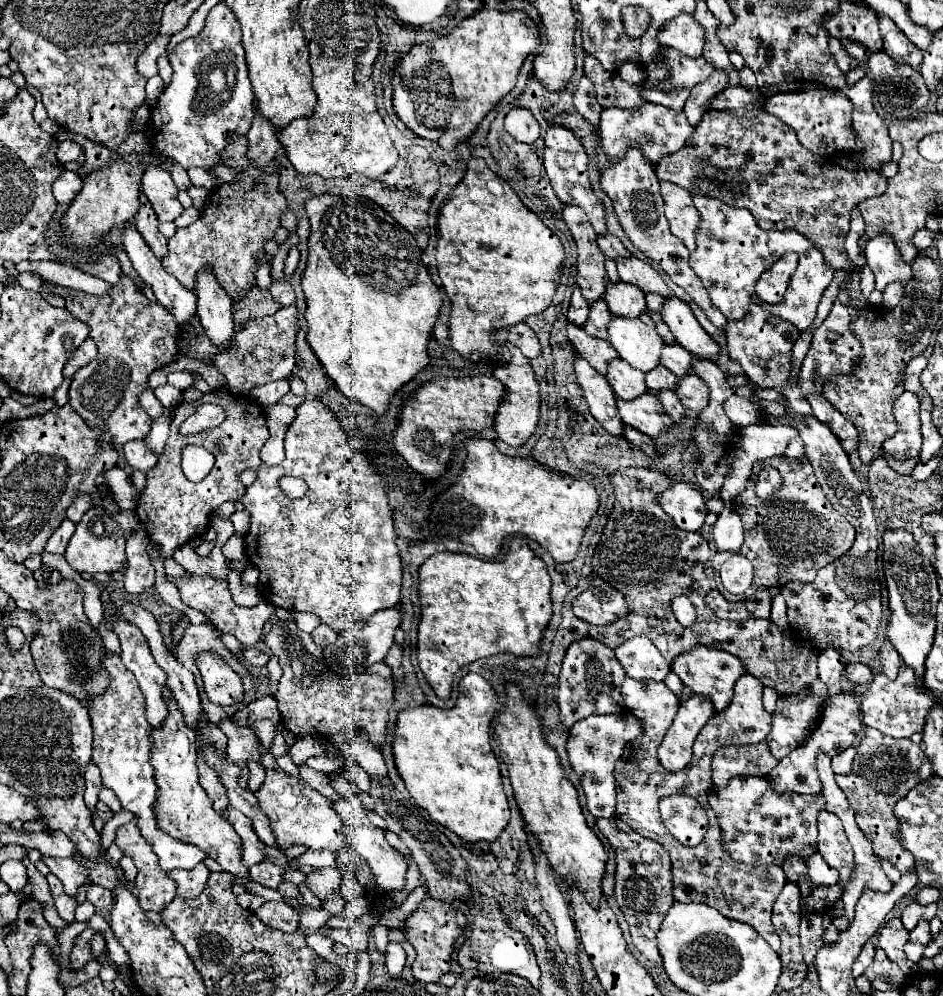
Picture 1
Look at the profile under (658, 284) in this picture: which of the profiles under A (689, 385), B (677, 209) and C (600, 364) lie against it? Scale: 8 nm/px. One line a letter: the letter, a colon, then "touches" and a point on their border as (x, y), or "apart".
A: apart
B: apart
C: apart

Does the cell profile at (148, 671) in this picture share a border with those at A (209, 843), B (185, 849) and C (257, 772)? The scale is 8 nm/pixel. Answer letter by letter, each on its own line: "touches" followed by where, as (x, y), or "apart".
A: touches (166, 709)
B: touches (138, 686)
C: apart

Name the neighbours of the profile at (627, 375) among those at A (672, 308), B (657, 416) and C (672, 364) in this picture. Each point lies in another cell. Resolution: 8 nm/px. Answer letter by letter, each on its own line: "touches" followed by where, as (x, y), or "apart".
A: apart
B: touches (631, 398)
C: apart

